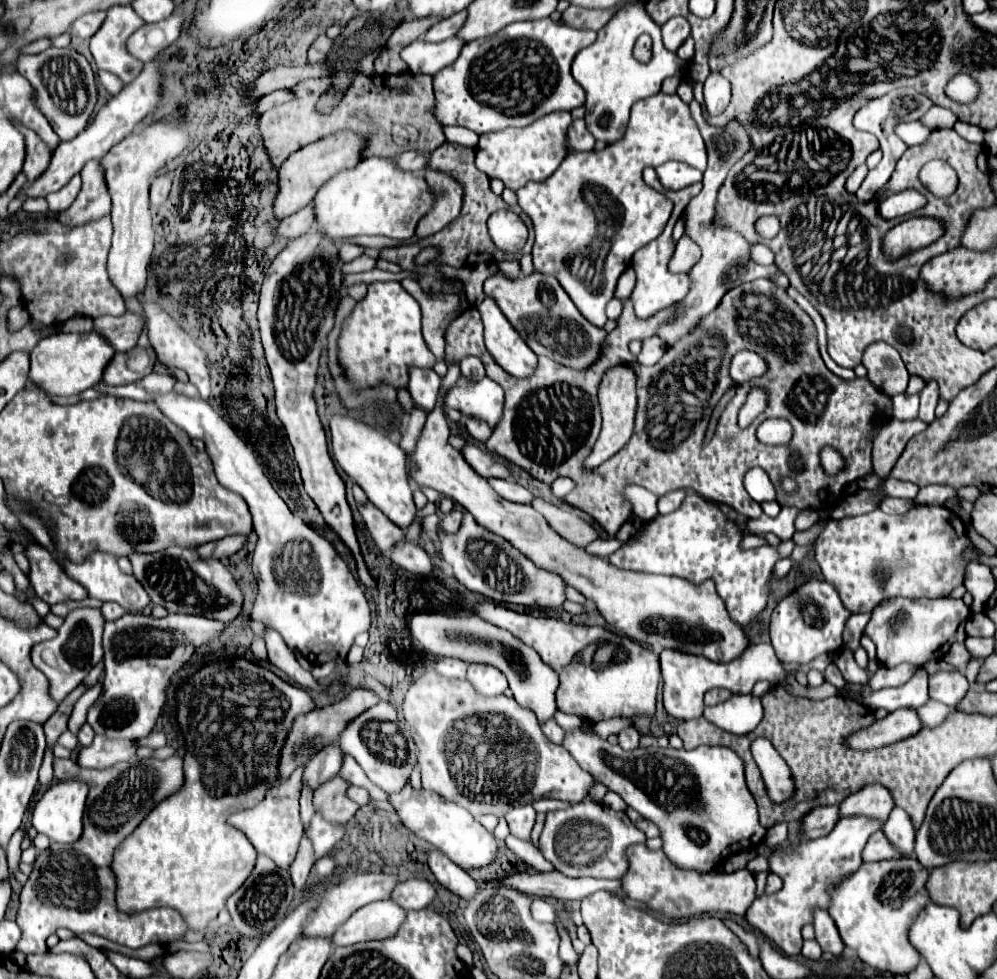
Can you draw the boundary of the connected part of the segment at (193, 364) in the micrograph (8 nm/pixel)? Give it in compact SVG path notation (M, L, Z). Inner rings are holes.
M143 304L145 314L149 318L149 340L153 350L157 352L157 358L169 366L169 368L181 368L189 374L189 380L193 386L197 386L199 394L203 400L209 398L211 386L209 386L209 362L207 362L207 354L197 346L195 338L191 338L185 330L181 330L181 326L177 324L177 320L173 320L165 310L161 310L157 304Z

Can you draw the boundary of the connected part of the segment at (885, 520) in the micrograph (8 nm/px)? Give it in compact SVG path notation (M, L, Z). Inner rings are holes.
M915 504L905 516L885 516L885 512L875 510L863 516L851 516L841 520L829 520L825 530L815 540L815 560L821 566L821 572L833 588L837 588L839 598L845 608L853 614L871 612L879 602L889 598L941 598L949 596L953 588L963 584L965 568L971 558L965 558L967 550L975 550L979 556L979 548L967 536L965 524L961 518L945 506L923 506Z

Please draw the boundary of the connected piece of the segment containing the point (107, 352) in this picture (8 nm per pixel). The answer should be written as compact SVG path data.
M95 330L89 334L57 332L57 334L41 340L31 350L29 382L51 396L75 396L87 388L95 386L101 380L103 370L109 364L109 360L113 358L113 354L115 354L115 350Z

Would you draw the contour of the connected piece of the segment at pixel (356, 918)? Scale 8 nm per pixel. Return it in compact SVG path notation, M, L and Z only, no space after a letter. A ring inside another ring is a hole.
M377 900L359 908L343 926L331 936L333 946L351 946L367 940L383 940L397 932L405 920L405 910L393 900Z

